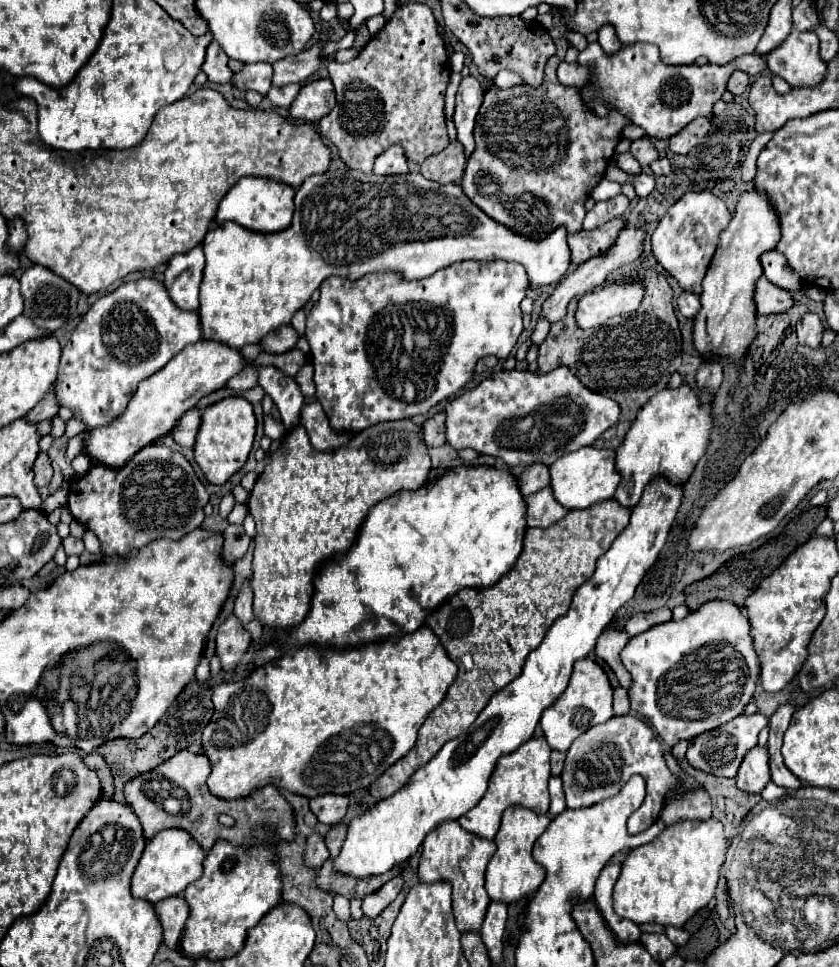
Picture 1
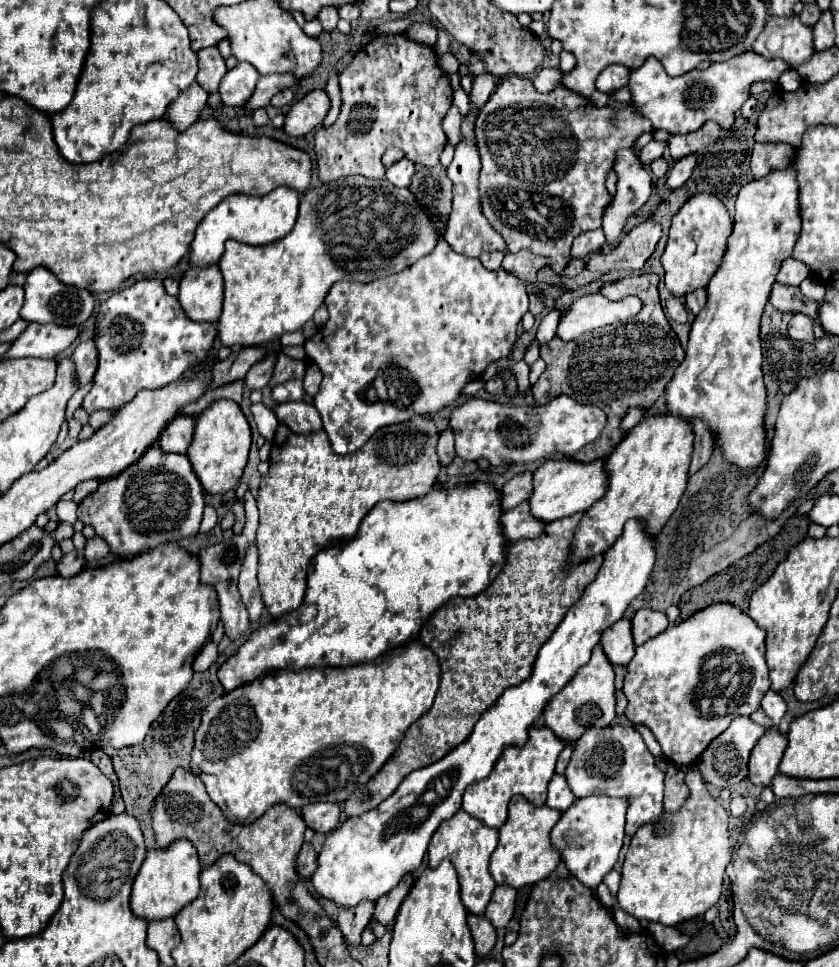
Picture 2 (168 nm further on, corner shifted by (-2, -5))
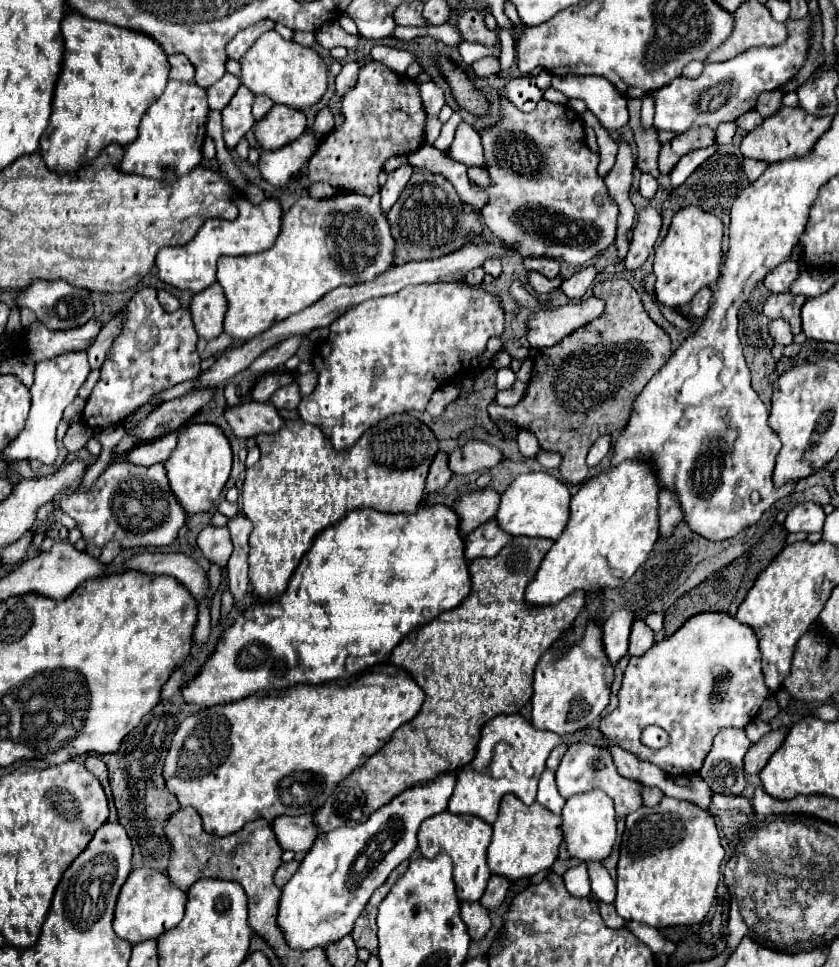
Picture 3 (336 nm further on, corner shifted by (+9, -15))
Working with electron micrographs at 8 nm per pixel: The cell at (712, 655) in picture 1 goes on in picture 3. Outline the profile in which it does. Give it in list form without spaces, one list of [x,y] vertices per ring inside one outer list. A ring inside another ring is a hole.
[[[703,612],[687,620],[673,636],[657,642],[647,654],[631,658],[623,676],[623,686],[619,690],[619,706],[609,716],[601,718],[599,730],[615,740],[623,750],[631,752],[639,760],[659,766],[669,776],[697,774],[705,756],[711,750],[713,738],[723,728],[745,728],[759,712],[763,700],[769,696],[769,688],[763,680],[761,652],[755,632],[737,622],[737,618],[723,612]],[[647,726],[659,726],[669,734],[665,748],[647,748],[641,744],[641,732]]]

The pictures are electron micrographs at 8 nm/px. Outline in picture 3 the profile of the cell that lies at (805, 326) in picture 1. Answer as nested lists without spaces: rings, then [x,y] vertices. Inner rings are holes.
[[[777,318],[777,320],[771,320],[769,322],[769,334],[771,338],[781,344],[781,346],[787,346],[787,344],[793,344],[793,334],[789,330],[789,322],[783,320],[783,318]]]

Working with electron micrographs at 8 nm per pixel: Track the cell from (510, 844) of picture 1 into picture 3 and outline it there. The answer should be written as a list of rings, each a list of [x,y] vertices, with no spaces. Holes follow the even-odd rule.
[[[505,794],[501,800],[499,818],[493,824],[491,846],[487,850],[489,868],[493,874],[507,876],[509,880],[533,876],[533,874],[549,868],[557,860],[561,842],[563,842],[561,816],[549,812],[547,808],[539,806],[537,802],[527,806],[517,796]]]

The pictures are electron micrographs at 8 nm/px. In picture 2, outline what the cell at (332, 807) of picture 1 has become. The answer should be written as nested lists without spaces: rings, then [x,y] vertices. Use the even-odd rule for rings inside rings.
[[[330,802],[308,804],[302,808],[302,818],[316,832],[332,832],[340,824],[340,816],[342,816],[340,806]]]

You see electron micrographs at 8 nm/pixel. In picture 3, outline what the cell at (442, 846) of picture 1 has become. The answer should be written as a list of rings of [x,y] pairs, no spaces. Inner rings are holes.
[[[449,810],[431,816],[425,820],[419,828],[419,850],[423,856],[433,858],[439,852],[445,852],[453,860],[453,878],[457,886],[459,900],[477,902],[481,900],[487,880],[491,878],[489,866],[487,866],[487,846],[491,842],[491,826],[485,824],[477,816],[465,816],[465,814],[451,814]]]

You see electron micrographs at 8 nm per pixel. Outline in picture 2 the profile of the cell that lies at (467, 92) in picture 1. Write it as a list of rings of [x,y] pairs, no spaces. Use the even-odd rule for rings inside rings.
[[[470,104],[470,112],[468,116],[462,120],[462,140],[456,146],[456,154],[452,164],[448,166],[448,178],[452,180],[452,212],[450,212],[450,220],[444,232],[444,240],[458,252],[464,256],[474,256],[478,258],[482,252],[492,252],[492,250],[500,250],[506,252],[506,244],[500,238],[498,232],[492,230],[492,226],[488,224],[488,220],[484,218],[482,210],[480,210],[480,200],[478,200],[478,174],[480,174],[480,154],[476,148],[476,138],[474,138],[474,122],[476,122],[476,112],[478,108],[474,104]]]

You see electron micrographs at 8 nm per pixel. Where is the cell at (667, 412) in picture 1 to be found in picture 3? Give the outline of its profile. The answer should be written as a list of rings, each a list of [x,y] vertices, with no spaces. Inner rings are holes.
[[[639,458],[603,470],[583,484],[571,498],[571,514],[565,530],[559,540],[553,542],[525,590],[527,608],[553,606],[573,590],[605,590],[627,582],[647,560],[659,538],[657,496],[657,476],[653,468]]]

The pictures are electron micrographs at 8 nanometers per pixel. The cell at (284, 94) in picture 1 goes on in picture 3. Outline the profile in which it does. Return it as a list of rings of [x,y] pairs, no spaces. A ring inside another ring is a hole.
[[[257,96],[255,102],[253,102],[253,116],[255,116],[255,120],[261,120],[271,108],[273,108],[273,100],[269,100],[267,96]]]

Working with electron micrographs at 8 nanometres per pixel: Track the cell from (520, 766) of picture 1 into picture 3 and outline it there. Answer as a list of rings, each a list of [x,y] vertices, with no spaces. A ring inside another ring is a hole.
[[[521,714],[495,716],[481,728],[481,740],[477,744],[475,758],[457,774],[457,784],[449,798],[447,810],[455,814],[473,814],[493,824],[497,818],[499,802],[507,792],[517,794],[517,798],[525,804],[533,804],[537,794],[537,782],[541,772],[545,770],[545,760],[549,752],[559,744],[573,744],[581,738],[583,732],[559,736],[555,732],[537,730]]]

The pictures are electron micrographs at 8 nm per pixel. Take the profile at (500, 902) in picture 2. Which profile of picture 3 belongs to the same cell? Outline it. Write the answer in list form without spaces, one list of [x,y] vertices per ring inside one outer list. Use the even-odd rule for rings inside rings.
[[[491,876],[489,878],[489,886],[487,886],[487,890],[485,890],[485,894],[481,896],[481,904],[487,908],[487,910],[491,910],[491,908],[497,908],[503,900],[505,900],[505,894],[507,894],[507,890],[509,890],[509,880],[505,880],[503,876]]]

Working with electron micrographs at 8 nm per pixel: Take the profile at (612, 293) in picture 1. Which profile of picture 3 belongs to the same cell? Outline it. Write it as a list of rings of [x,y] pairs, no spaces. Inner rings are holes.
[[[589,298],[581,304],[567,304],[559,308],[541,308],[527,320],[527,342],[531,348],[549,348],[577,328],[593,322],[605,310],[599,298]]]

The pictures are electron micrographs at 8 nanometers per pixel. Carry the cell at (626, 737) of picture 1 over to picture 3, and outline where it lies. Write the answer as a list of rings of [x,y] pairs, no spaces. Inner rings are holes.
[[[585,742],[571,744],[567,748],[557,772],[555,772],[555,778],[557,778],[559,794],[563,798],[569,798],[569,796],[575,796],[575,794],[581,794],[581,792],[589,792],[593,788],[605,790],[615,800],[617,816],[627,816],[629,812],[635,812],[637,808],[643,806],[641,794],[639,794],[639,784],[617,774],[615,764],[613,764],[607,748],[597,748],[597,746],[591,746],[591,744],[585,744]]]

